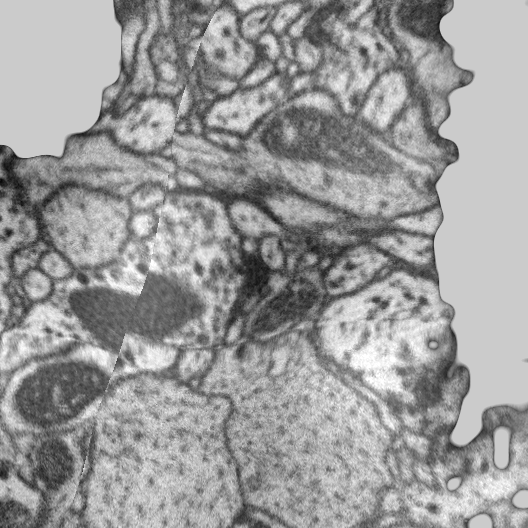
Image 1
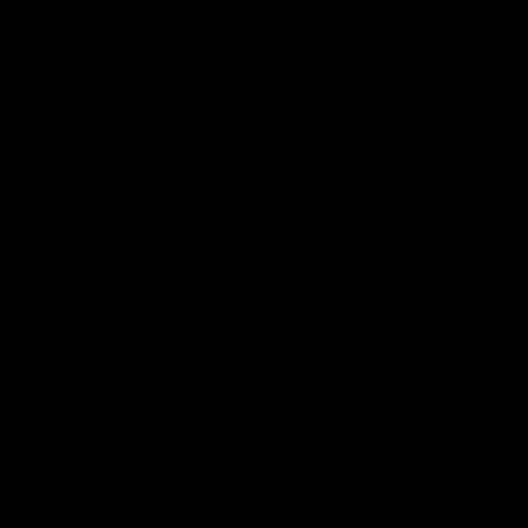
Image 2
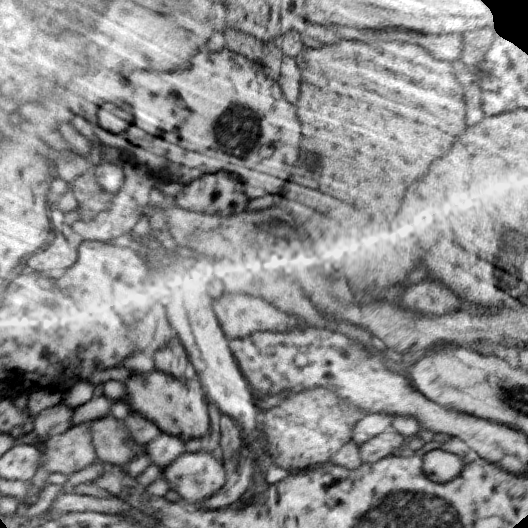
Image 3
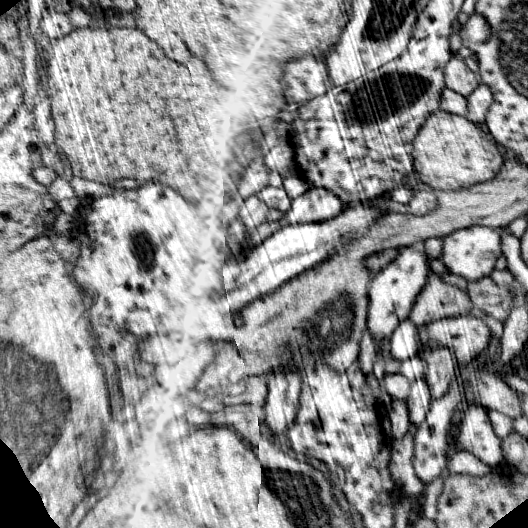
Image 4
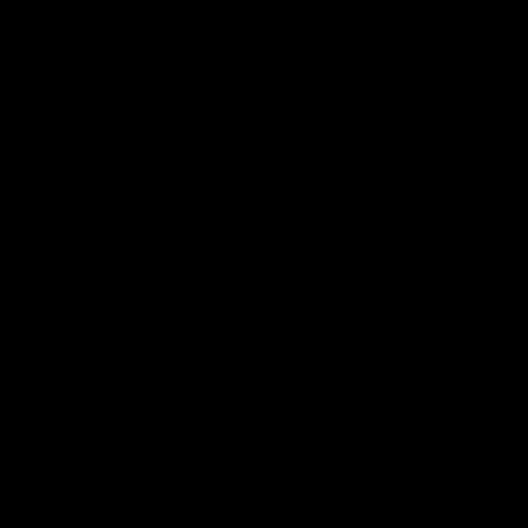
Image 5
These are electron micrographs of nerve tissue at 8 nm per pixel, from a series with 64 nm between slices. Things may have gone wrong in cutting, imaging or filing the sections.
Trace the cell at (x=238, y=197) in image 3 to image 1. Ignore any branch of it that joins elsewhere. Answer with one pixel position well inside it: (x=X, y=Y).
(x=351, y=273)

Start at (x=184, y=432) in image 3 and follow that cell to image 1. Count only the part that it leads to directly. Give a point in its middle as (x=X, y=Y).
(x=234, y=115)

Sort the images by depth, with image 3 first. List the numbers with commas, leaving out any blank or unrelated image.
3, 4, 1

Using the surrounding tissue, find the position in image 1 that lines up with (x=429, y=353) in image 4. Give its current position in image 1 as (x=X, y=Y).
(x=249, y=46)

